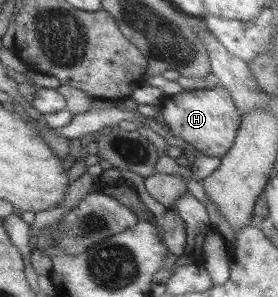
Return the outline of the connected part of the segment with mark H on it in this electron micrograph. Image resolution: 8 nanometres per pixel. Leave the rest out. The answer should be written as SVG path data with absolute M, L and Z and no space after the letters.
M222 85L166 96L159 106L160 122L170 135L182 138L202 155L222 156L232 144L241 118L230 93Z

